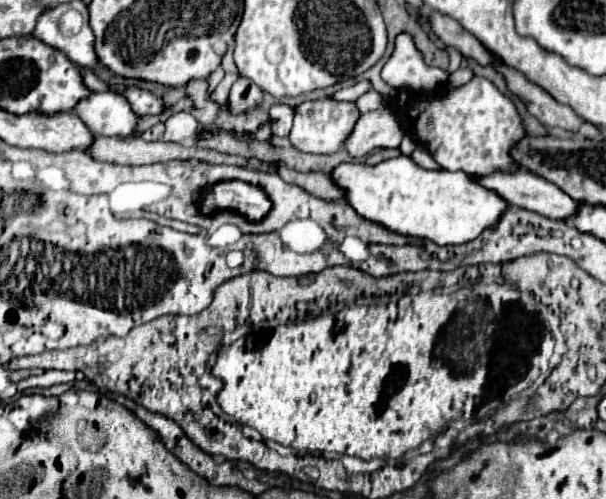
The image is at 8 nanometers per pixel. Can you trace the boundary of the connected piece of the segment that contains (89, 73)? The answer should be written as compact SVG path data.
M80 69L80 71L82 71L82 81L90 91L106 91L106 85L100 83L94 69Z

